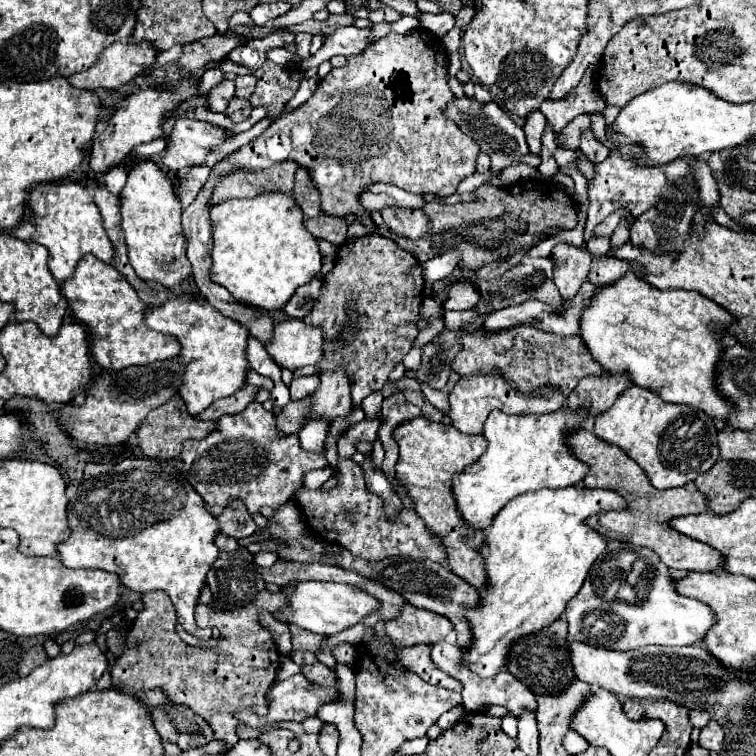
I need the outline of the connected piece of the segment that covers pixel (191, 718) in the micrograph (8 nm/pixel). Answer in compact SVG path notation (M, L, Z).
M170 703L168 707L154 707L152 719L162 739L176 743L182 751L204 747L214 739L212 727L200 715L194 715L190 707Z

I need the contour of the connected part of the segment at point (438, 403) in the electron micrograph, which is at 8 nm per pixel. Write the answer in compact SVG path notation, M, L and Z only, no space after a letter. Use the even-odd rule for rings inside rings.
M452 371L448 380L448 383L444 387L443 390L435 390L431 388L427 383L421 382L420 387L422 392L424 393L425 397L428 401L434 405L437 409L447 413L449 409L449 395L451 394L452 390L454 389L456 383L460 380L460 375L458 373Z

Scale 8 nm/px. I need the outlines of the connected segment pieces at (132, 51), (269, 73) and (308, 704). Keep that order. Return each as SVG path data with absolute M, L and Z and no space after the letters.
M152 41L112 43L112 47L100 55L100 63L96 63L96 67L80 71L68 77L68 81L78 89L116 89L152 67L156 55L158 51Z
M228 59L220 62L218 67L223 73L256 75L258 83L250 101L252 101L252 107L260 107L260 105L268 107L268 117L276 117L282 111L282 107L294 97L300 85L298 69L284 69L270 59L266 59L266 63L260 69L248 69Z
M294 675L286 681L274 683L268 691L270 711L264 717L268 725L282 721L304 721L310 715L316 715L316 709L322 703L338 701L338 691L330 687L312 685L304 675Z

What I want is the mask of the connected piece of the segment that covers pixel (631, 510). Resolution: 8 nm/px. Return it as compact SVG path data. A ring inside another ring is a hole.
M582 429L568 439L568 443L574 445L572 451L576 451L576 457L590 465L588 475L582 479L584 487L600 487L600 489L612 489L624 499L628 499L628 511L608 511L602 515L596 515L588 519L590 527L596 527L604 537L608 539L620 539L628 541L632 545L648 547L660 555L660 559L672 567L672 569L686 569L686 571L718 571L718 567L724 565L724 555L718 553L714 547L708 547L706 543L700 543L688 535L682 535L680 531L672 529L668 521L682 515L696 515L708 511L708 499L704 493L694 491L690 493L684 487L678 489L656 489L648 475L636 467L638 463L628 459L620 447L598 439L594 433Z

